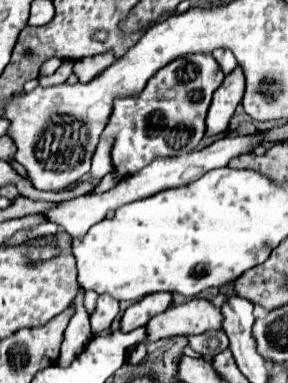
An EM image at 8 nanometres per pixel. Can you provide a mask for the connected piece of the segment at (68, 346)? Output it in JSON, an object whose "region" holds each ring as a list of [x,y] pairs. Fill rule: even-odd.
{"region":[[[79,290],[79,296],[75,298],[77,312],[71,318],[71,324],[67,326],[67,332],[65,332],[65,340],[63,340],[63,346],[61,346],[61,356],[59,356],[59,362],[57,362],[59,366],[69,366],[83,352],[87,342],[93,338],[93,332],[89,328],[89,316],[83,308],[83,292],[85,290]]]}

